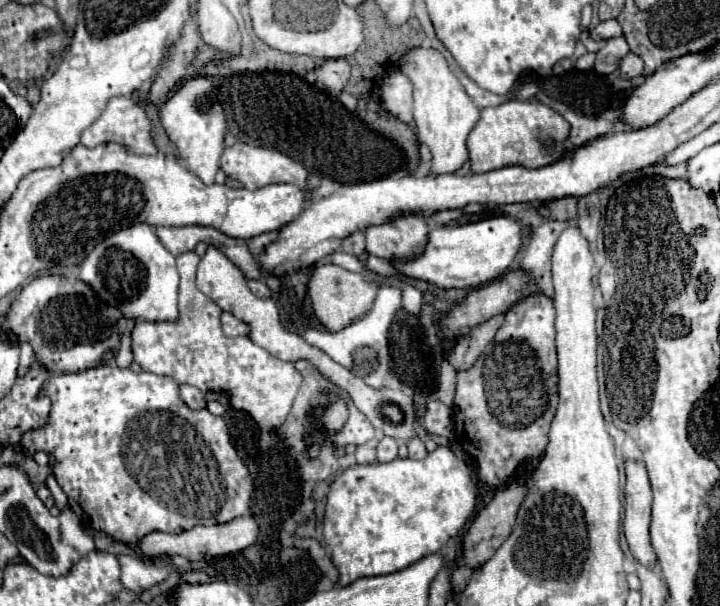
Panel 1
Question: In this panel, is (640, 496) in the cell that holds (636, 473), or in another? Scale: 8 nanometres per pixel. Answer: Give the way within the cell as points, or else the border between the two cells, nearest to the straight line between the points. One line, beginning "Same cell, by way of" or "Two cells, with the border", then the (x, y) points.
Same cell, by way of (644, 495)

